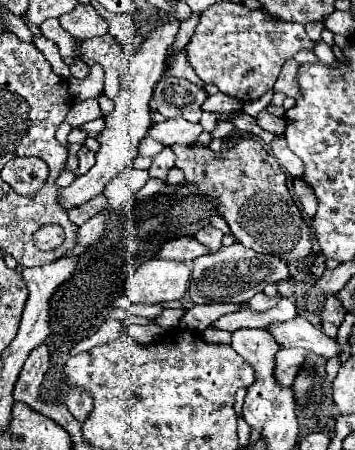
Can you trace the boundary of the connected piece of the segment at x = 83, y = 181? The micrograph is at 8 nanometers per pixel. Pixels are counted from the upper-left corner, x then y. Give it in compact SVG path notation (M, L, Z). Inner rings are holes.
M170 16L166 24L156 28L148 40L136 50L136 54L130 58L128 72L124 78L120 78L120 94L114 98L114 110L104 118L106 128L98 136L100 150L96 152L96 164L82 176L78 176L68 188L58 190L58 200L60 204L68 210L74 206L80 206L94 196L102 194L104 186L108 184L110 178L120 174L124 168L132 166L136 152L138 152L138 142L146 136L150 124L152 124L152 112L150 112L150 96L154 92L154 86L158 80L164 76L164 66L166 66L166 50L174 42L174 36L178 32L178 20Z

